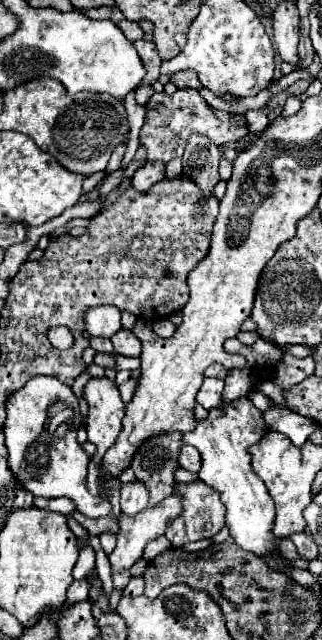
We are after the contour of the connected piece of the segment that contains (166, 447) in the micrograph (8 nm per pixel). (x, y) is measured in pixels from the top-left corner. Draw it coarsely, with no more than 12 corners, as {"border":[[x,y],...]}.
{"border":[[182,434],[140,446],[132,460],[150,492],[150,506],[176,488]]}

